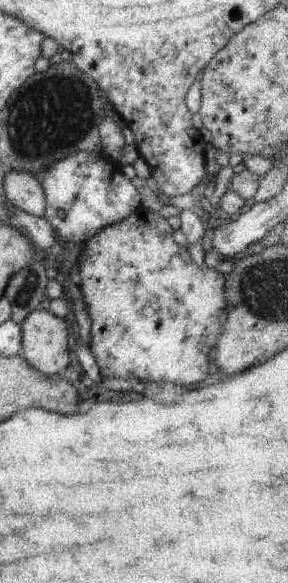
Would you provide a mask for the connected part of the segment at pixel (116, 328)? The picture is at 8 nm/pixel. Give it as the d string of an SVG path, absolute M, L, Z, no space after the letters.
M140 207L124 221L98 231L83 245L77 262L80 284L75 292L83 298L92 321L88 345L102 377L190 387L212 372L208 371L213 367L209 358L228 319L225 275L205 263L196 265L188 249L176 243L173 231L164 217Z

